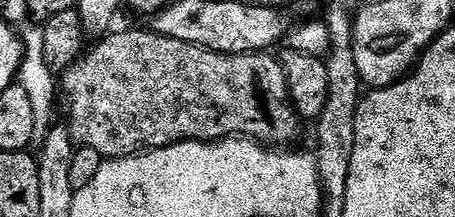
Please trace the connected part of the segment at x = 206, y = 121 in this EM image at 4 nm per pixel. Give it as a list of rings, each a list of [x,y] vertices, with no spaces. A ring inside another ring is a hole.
[[[150,28],[144,30],[123,30],[120,34],[116,32],[108,33],[98,39],[95,46],[86,51],[83,57],[69,67],[62,75],[61,90],[67,93],[67,121],[71,137],[79,146],[97,148],[104,159],[114,160],[117,158],[133,158],[136,154],[142,154],[148,150],[160,150],[166,146],[172,146],[178,142],[217,142],[224,138],[234,138],[242,136],[248,140],[254,140],[260,144],[266,144],[271,148],[283,148],[299,134],[301,119],[295,113],[294,106],[291,105],[291,93],[287,91],[287,77],[283,71],[282,61],[278,57],[274,58],[274,53],[260,52],[257,54],[218,54],[212,50],[206,50],[193,44],[185,44],[185,40],[173,40],[169,36],[161,36]]]

